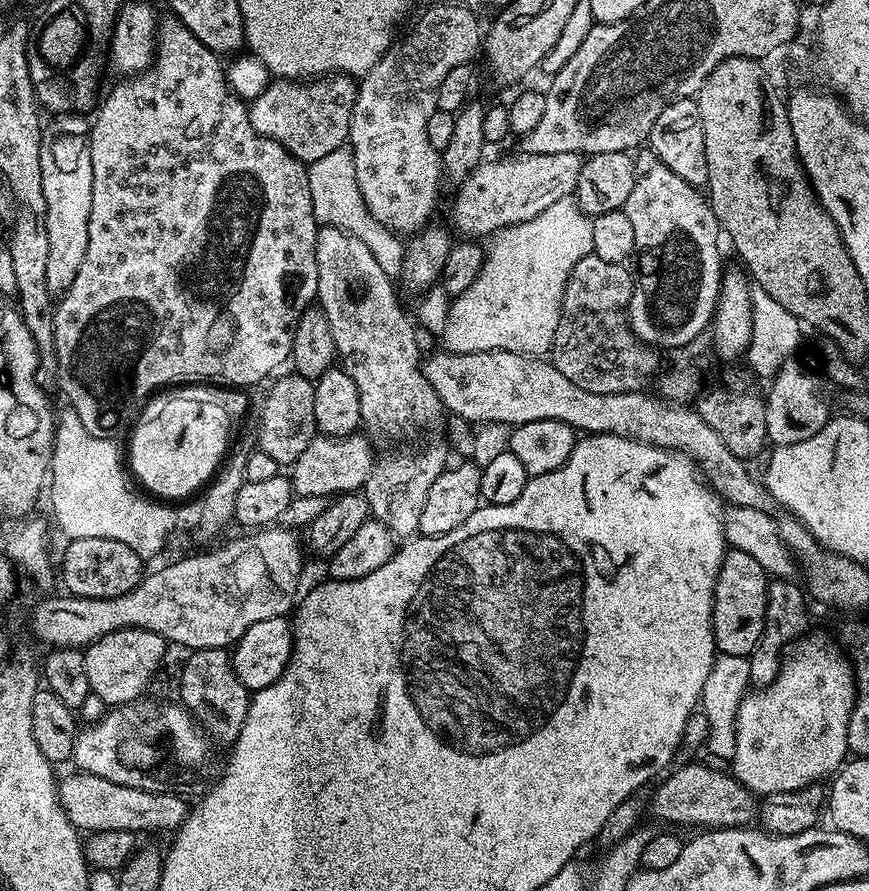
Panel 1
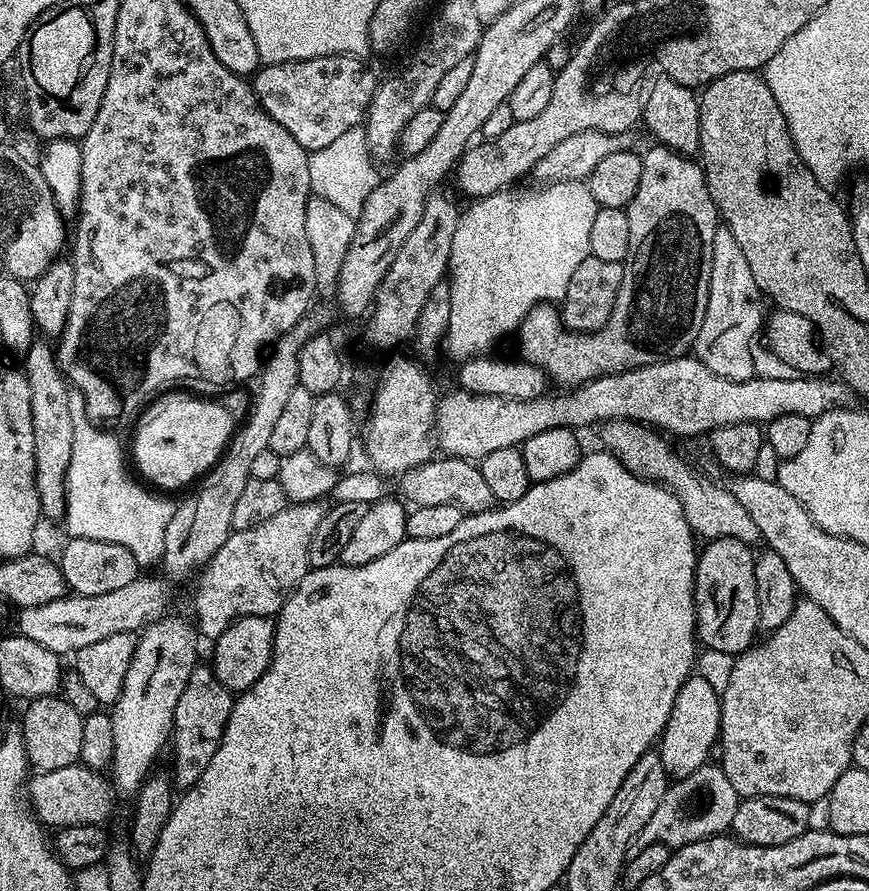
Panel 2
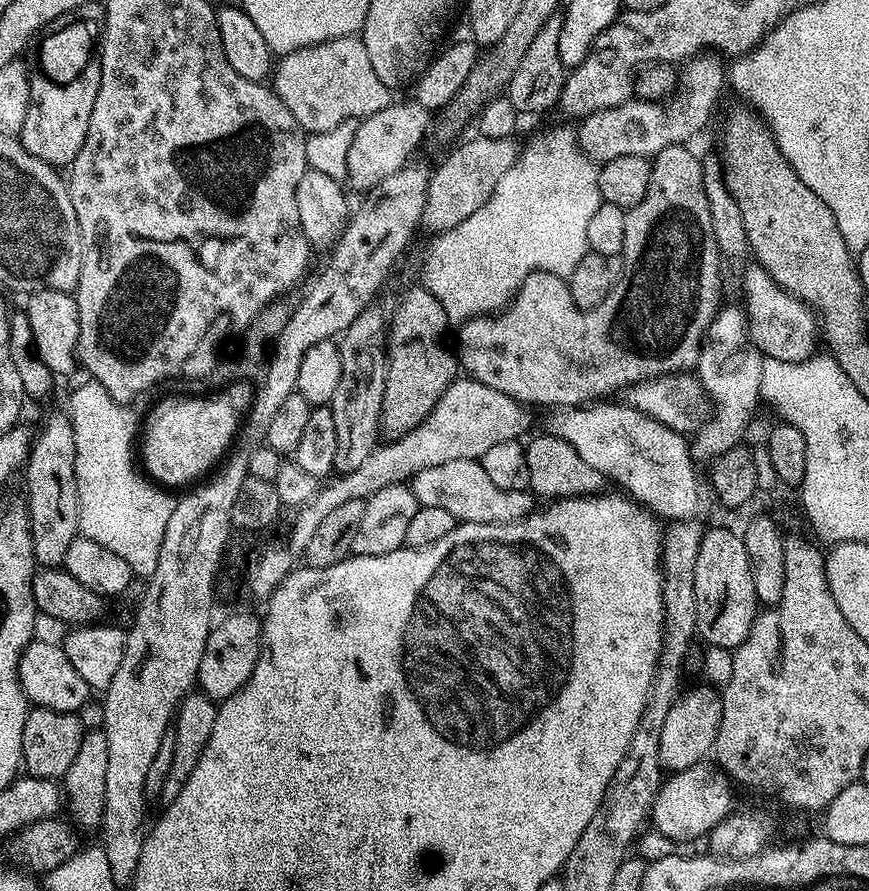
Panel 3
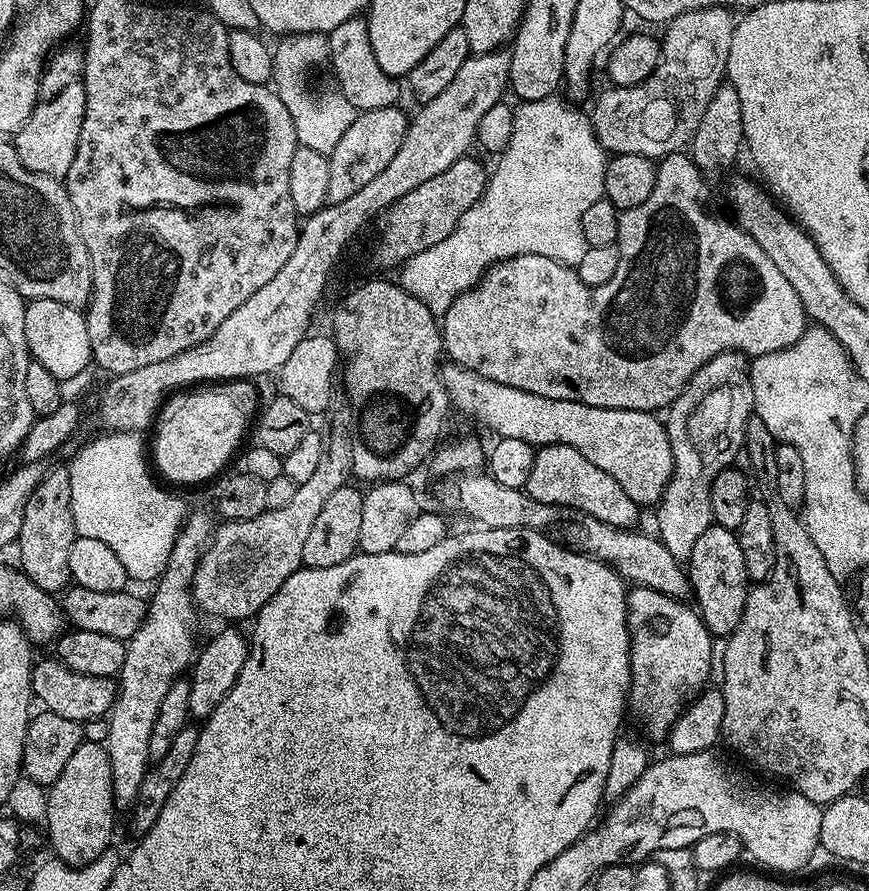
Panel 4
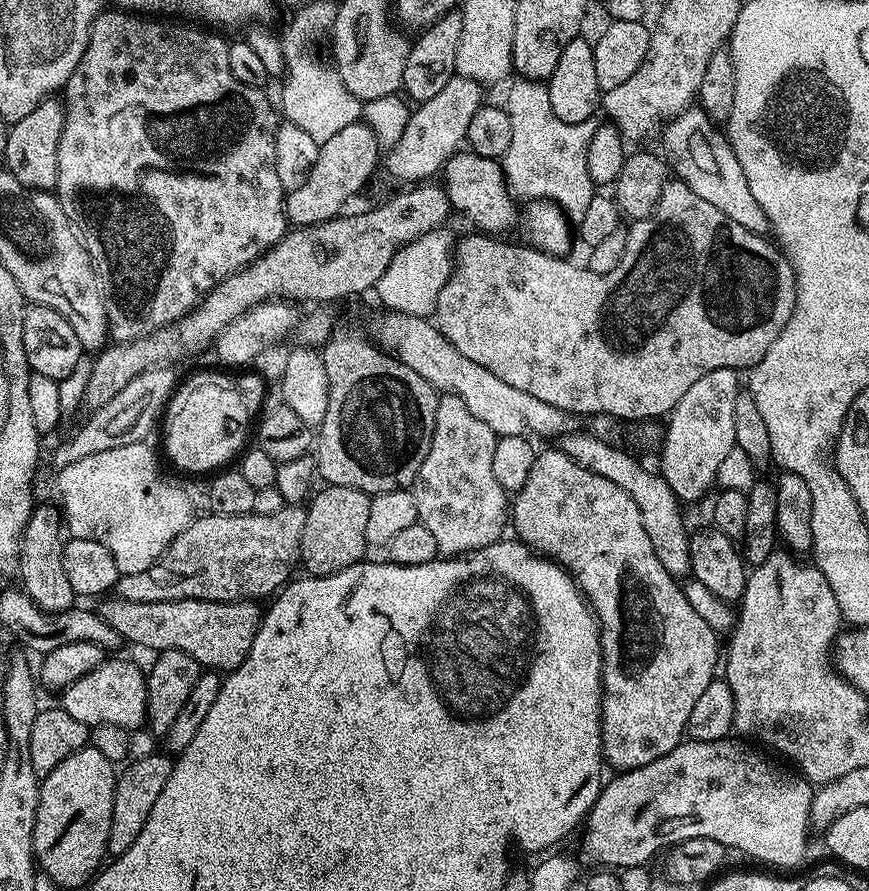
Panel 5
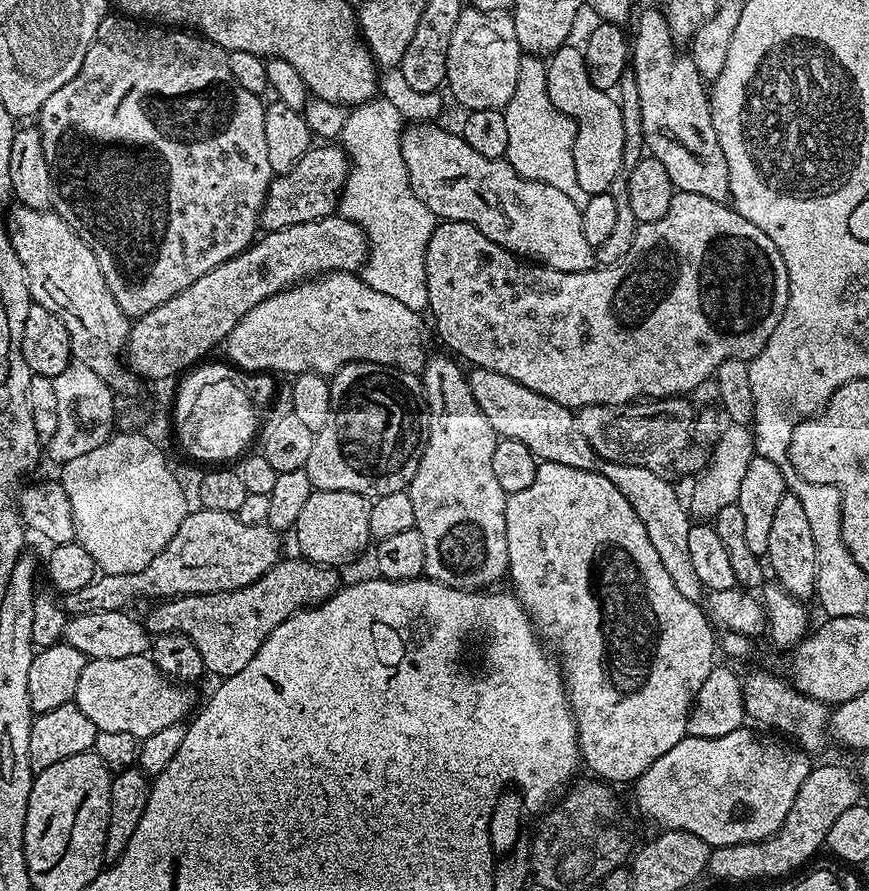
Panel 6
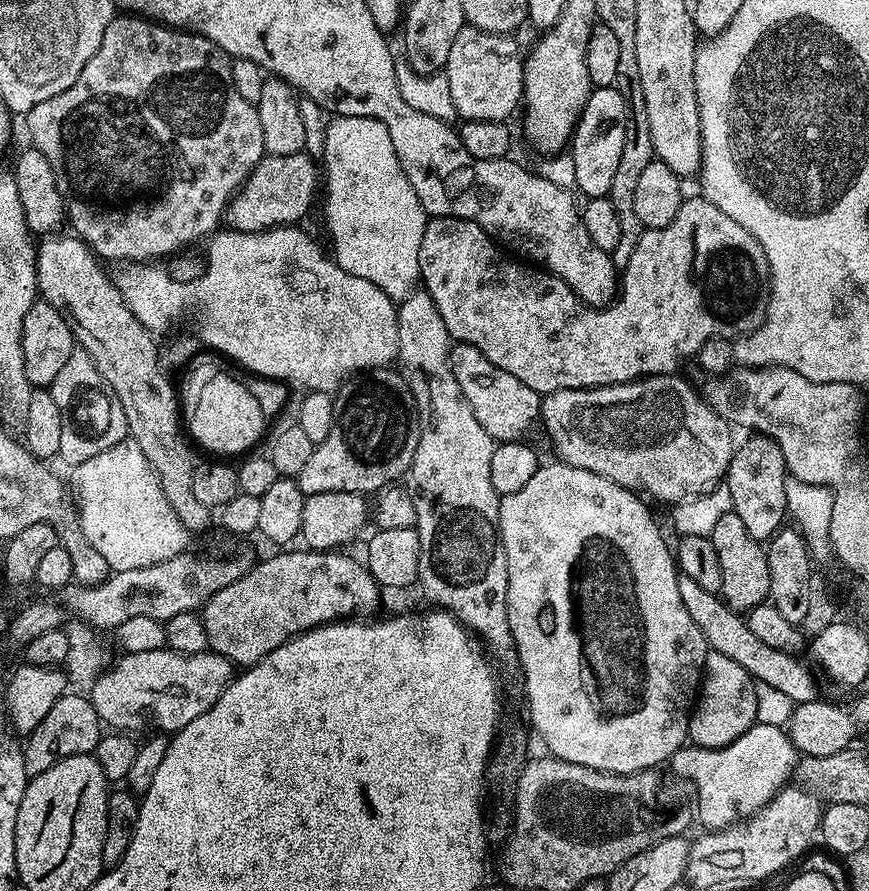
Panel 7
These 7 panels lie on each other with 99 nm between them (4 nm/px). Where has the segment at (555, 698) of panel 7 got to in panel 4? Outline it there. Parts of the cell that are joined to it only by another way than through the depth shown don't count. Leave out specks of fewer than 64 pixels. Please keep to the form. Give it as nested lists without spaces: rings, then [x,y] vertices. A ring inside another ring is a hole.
[[[546,444],[536,448],[534,467],[530,469],[530,478],[524,491],[538,502],[557,504],[563,508],[577,508],[614,528],[628,530],[636,520],[638,505],[632,501],[630,494],[614,482],[606,470],[598,470],[594,462],[582,458],[574,446]],[[639,586],[633,587],[627,598],[632,671],[632,686],[628,690],[630,712],[644,723],[654,739],[663,741],[681,713],[709,683],[714,637],[699,611],[687,603]]]

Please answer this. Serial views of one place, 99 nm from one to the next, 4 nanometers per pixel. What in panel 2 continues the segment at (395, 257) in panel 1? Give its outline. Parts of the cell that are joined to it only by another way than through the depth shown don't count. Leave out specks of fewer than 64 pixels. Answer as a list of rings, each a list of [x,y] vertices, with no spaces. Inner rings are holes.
[[[363,127],[346,130],[330,146],[322,146],[322,150],[311,153],[308,157],[310,166],[310,186],[316,196],[326,198],[326,202],[338,206],[346,214],[354,218],[360,215],[366,206],[366,198],[375,190],[378,183],[378,175],[372,166],[374,158],[368,151],[368,139]]]

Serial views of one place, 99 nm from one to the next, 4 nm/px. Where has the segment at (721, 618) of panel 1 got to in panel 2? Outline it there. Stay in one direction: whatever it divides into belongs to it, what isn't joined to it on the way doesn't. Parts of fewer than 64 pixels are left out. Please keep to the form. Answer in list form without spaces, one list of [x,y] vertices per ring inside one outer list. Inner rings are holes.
[[[738,538],[709,540],[699,549],[696,557],[696,634],[705,649],[737,657],[757,639],[760,623],[758,589],[754,587],[755,561],[753,549]]]

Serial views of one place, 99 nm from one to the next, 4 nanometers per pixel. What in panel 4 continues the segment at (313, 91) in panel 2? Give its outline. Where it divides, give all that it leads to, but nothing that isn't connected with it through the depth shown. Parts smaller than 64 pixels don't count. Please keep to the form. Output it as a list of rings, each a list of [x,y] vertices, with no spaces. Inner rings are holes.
[[[363,15],[342,22],[342,26],[327,33],[328,60],[332,64],[332,72],[336,75],[335,87],[341,96],[349,100],[360,112],[369,112],[379,108],[391,108],[397,103],[402,92],[402,84],[397,77],[388,76],[382,66],[378,66],[378,58],[370,50],[370,34],[368,22]]]

